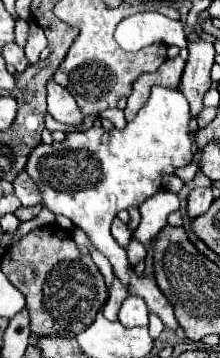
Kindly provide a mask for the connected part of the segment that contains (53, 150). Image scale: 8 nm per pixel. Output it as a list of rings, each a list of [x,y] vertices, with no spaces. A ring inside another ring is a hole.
[[[152,87],[150,99],[142,105],[134,121],[126,125],[124,131],[120,129],[102,129],[100,125],[94,125],[92,129],[84,133],[70,133],[62,143],[52,145],[38,145],[26,165],[28,175],[40,185],[42,191],[42,205],[52,209],[56,215],[68,217],[76,227],[84,229],[90,237],[90,241],[100,249],[108,261],[112,263],[114,273],[126,283],[128,279],[128,257],[126,251],[114,241],[110,235],[110,223],[116,217],[118,211],[130,209],[132,205],[140,205],[144,199],[154,195],[162,189],[162,175],[174,173],[174,169],[184,167],[192,161],[192,139],[188,133],[188,121],[190,121],[190,105],[180,89],[166,89],[166,87]]]

